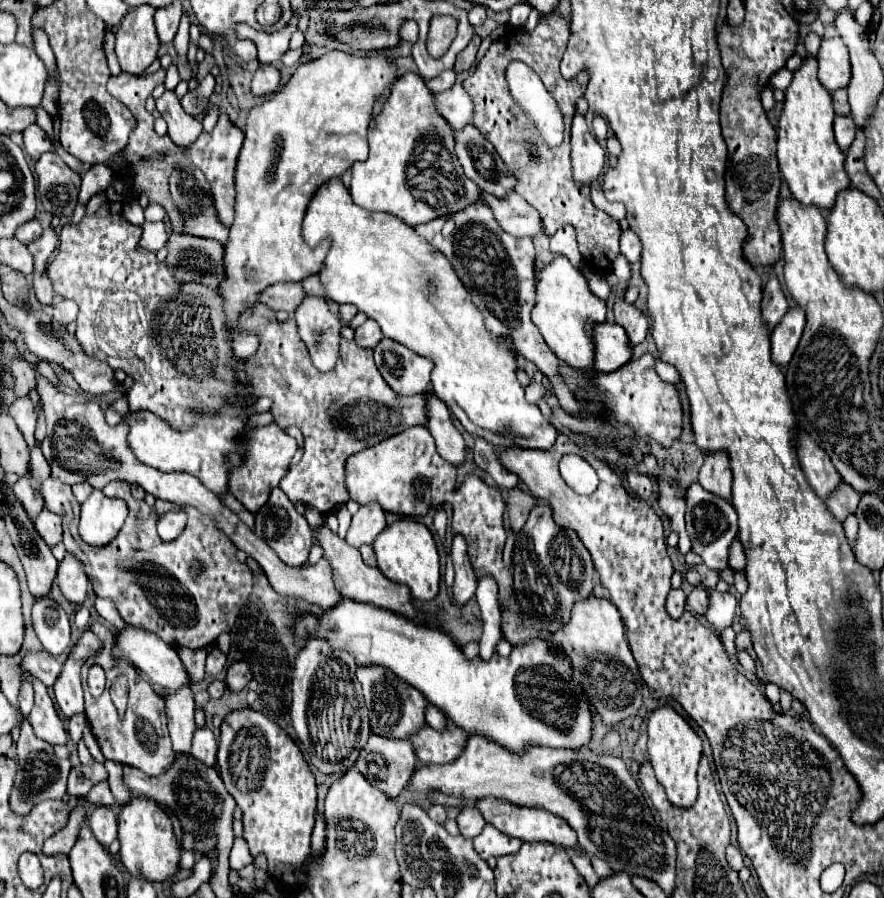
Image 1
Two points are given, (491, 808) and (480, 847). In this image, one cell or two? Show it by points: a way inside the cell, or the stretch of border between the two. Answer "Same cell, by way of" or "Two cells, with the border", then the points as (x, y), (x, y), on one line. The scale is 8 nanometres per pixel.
Two cells, with the border (486, 824), (494, 825), (505, 835), (522, 839), (524, 842)

